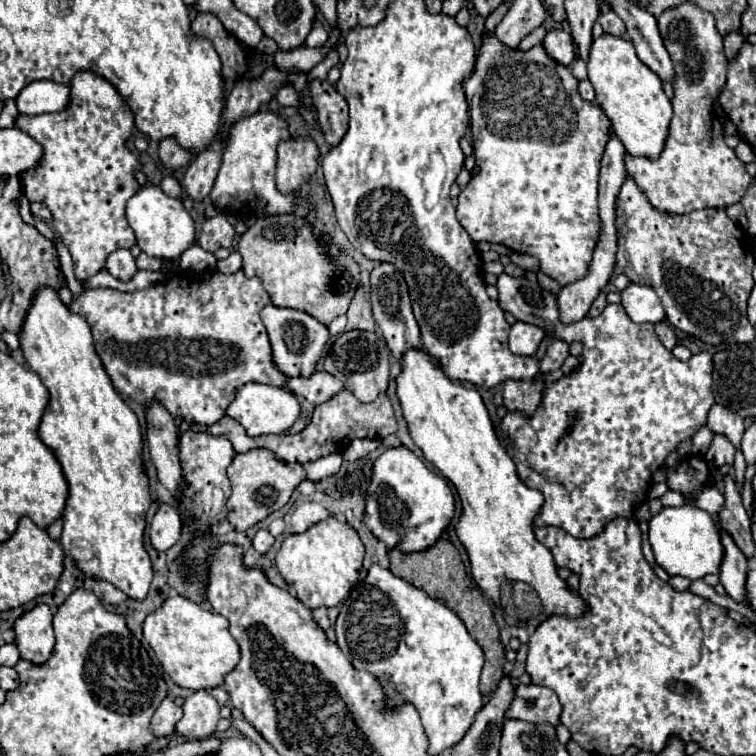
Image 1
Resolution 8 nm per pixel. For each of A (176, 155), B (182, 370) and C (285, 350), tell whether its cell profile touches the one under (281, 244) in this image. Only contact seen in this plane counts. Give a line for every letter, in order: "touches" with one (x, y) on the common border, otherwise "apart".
A: apart
B: touches (260, 280)
C: touches (300, 310)

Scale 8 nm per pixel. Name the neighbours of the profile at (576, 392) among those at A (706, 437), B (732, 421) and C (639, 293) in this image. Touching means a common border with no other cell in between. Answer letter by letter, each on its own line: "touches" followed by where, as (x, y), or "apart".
A: touches (697, 430)
B: touches (708, 413)
C: touches (633, 320)

